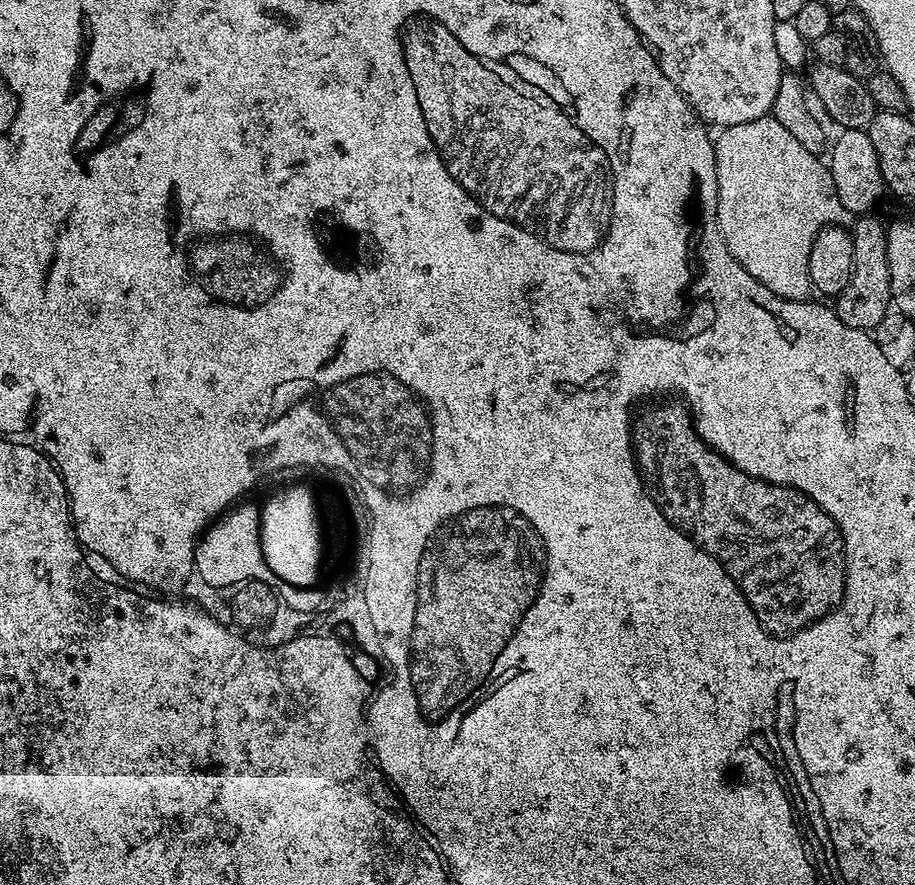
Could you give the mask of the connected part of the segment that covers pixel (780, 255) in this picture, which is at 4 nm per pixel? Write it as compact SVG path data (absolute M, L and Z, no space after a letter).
M771 114L754 122L719 129L718 135L714 140L718 182L716 221L720 223L720 233L730 254L766 290L774 290L783 300L808 300L814 289L807 263L816 236L828 225L844 226L850 220L850 213L838 198L829 165L819 155L806 150Z

